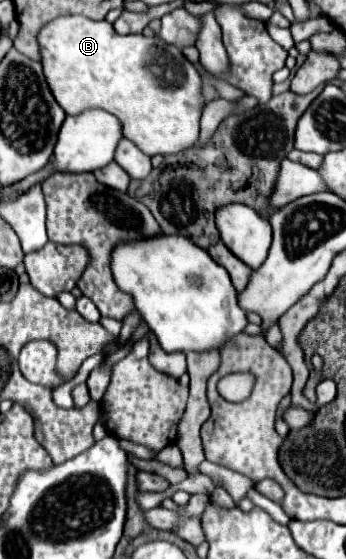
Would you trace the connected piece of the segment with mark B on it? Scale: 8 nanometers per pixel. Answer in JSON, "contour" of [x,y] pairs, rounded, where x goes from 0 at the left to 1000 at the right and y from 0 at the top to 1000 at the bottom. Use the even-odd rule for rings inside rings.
{"contour":[[[173,29],[168,36],[150,36],[116,54],[110,79],[121,89],[127,136],[162,182],[185,193],[191,204],[220,208],[260,193],[295,193],[341,208],[358,247],[382,250],[428,279],[509,275],[555,265],[572,254],[578,208],[590,197],[584,140],[572,125],[538,107],[538,100],[514,93],[514,86],[474,79],[457,64],[347,64],[329,57],[318,39],[277,39],[249,29]]]}

